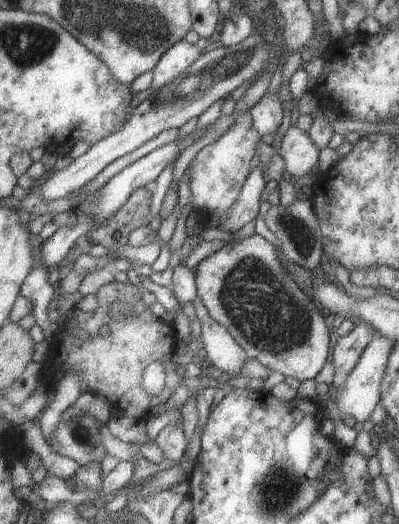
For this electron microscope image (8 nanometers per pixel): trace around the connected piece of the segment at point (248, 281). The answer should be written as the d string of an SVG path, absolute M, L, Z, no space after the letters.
M256 233L239 238L234 238L233 234L226 240L224 247L203 258L192 269L202 305L216 323L226 328L247 357L256 359L265 368L278 371L284 377L290 376L299 382L312 379L326 363L334 341L333 332L328 329L324 315L316 303L298 288L290 273L284 270L274 245Z

